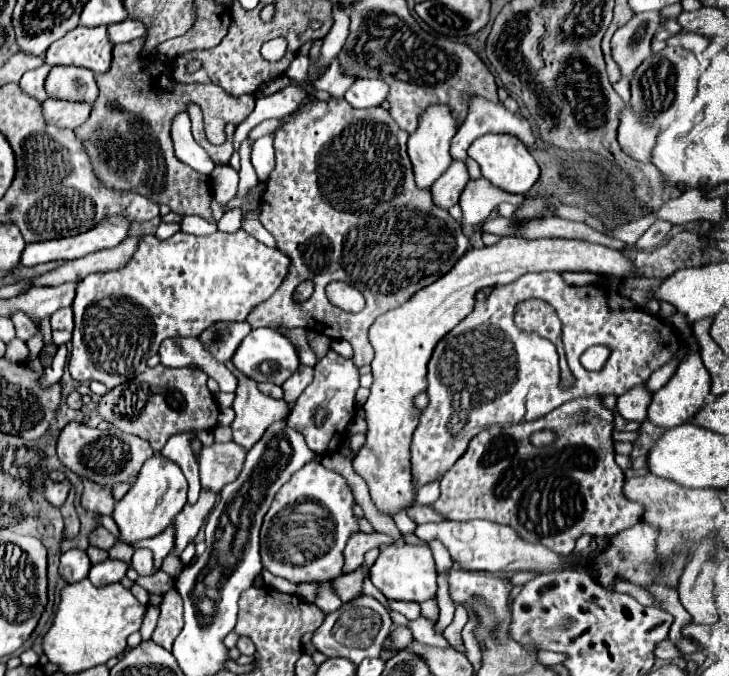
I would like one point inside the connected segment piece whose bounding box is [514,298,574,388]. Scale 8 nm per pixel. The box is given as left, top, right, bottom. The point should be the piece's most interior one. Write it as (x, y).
(532, 315)

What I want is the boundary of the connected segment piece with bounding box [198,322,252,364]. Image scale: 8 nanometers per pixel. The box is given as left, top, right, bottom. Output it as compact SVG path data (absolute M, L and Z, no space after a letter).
M216 322L208 326L208 330L204 330L204 334L200 334L198 338L200 342L204 342L204 346L208 346L208 350L212 350L212 356L220 364L224 364L228 358L232 358L250 330L252 328L248 322Z

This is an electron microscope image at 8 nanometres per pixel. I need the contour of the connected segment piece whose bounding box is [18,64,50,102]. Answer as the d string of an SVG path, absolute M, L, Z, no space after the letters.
M44 64L40 68L34 68L34 70L28 70L22 78L20 78L20 88L24 88L24 92L36 100L46 100L46 92L44 92L44 78L48 76L50 72L50 66Z

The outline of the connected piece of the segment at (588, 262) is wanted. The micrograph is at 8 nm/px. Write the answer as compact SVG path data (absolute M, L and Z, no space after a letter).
M506 236L494 246L484 246L480 250L470 248L456 266L444 274L434 284L416 292L406 304L394 308L376 318L370 326L370 342L376 352L372 360L374 384L370 396L364 404L368 436L366 444L358 450L352 466L360 474L368 488L374 506L392 516L402 508L410 508L416 500L416 484L412 478L410 444L412 434L418 426L420 410L414 408L412 396L424 392L426 388L426 364L438 340L448 334L464 316L474 308L474 294L486 286L500 286L518 280L526 272L566 272L566 270L588 270L598 274L614 274L620 278L630 278L634 266L620 250L606 246L582 242L582 240L562 240L562 238L516 238Z

